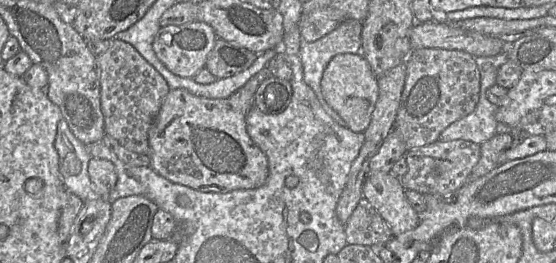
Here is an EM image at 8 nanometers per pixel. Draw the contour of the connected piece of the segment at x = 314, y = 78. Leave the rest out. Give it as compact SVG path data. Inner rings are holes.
M345 20L336 29L314 42L301 42L299 56L303 66L303 79L314 91L326 113L339 125L347 127L340 115L323 97L321 79L330 60L338 54L361 54L362 23Z

